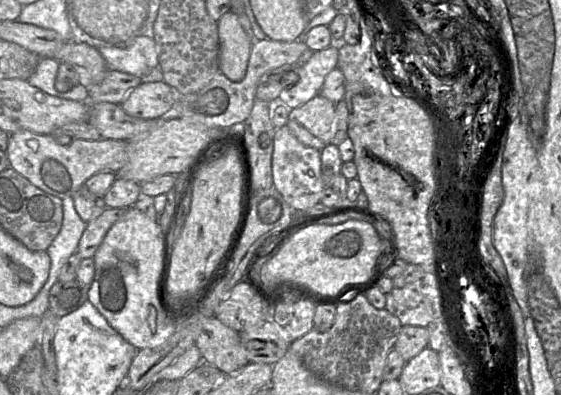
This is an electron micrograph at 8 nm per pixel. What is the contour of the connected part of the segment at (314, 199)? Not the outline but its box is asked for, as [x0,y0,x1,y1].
[272,125,325,210]

